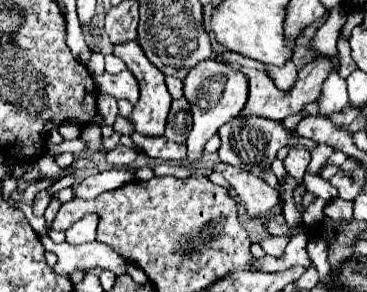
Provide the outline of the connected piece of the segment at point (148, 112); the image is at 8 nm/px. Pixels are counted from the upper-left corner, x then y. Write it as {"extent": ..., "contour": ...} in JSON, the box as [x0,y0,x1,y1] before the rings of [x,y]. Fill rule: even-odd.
{"extent":[113,41,173,135],"contour":[[[137,41],[115,43],[113,45],[113,55],[121,57],[125,61],[127,69],[135,75],[135,79],[139,81],[139,87],[141,87],[141,97],[135,103],[135,109],[133,109],[133,113],[129,117],[133,121],[133,125],[135,125],[135,131],[141,133],[141,135],[163,135],[165,119],[169,115],[169,107],[171,107],[171,101],[173,101],[169,91],[167,91],[163,73],[159,73],[159,69],[155,69],[155,65],[151,65],[151,61],[145,57],[145,53],[143,53],[143,49],[139,47]]]}

